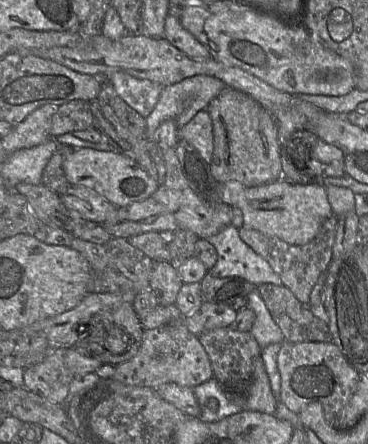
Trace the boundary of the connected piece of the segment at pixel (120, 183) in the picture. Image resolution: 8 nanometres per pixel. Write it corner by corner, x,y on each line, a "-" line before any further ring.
87,147
78,148
65,158
62,167
71,185
88,188
117,208
143,201
159,187
157,180
144,168
118,150
99,151

